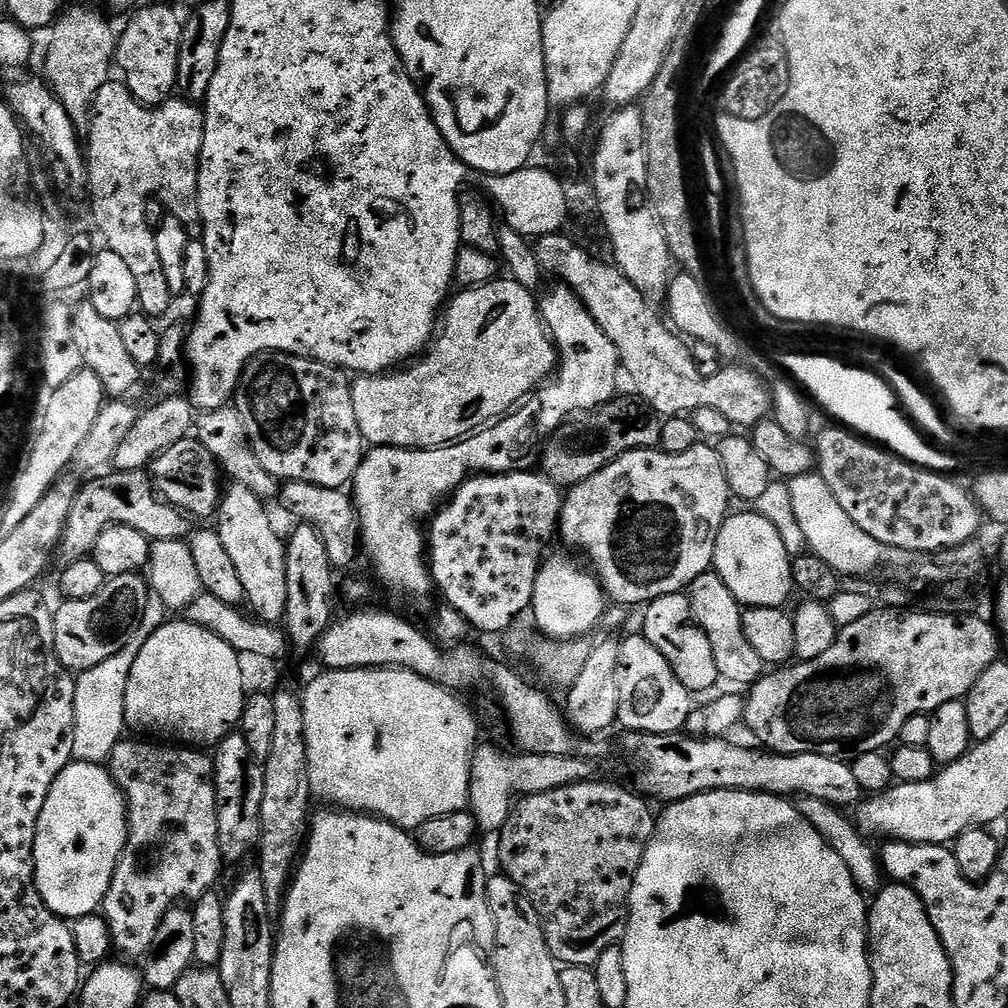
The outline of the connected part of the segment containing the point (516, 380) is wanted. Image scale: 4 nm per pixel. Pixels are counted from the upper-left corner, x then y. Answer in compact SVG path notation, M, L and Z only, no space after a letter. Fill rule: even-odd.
M497 278L490 281L489 284L483 284L477 288L457 291L447 301L442 312L442 323L423 355L413 359L411 363L399 370L357 375L352 380L354 418L358 418L358 430L362 430L365 441L377 448L442 448L446 444L454 444L457 440L463 440L473 432L478 432L481 428L509 415L521 401L531 397L555 373L558 367L558 349L549 333L548 325L544 323L544 317L540 314L537 297L532 296L535 296L533 289L522 286L517 280L511 278L505 278L505 280Z

